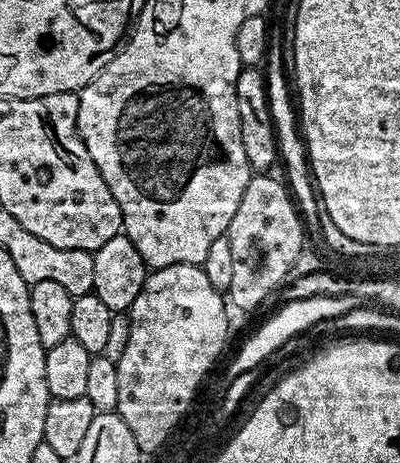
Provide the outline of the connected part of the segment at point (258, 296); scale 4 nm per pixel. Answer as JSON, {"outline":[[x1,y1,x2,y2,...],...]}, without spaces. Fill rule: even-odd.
{"outline":[[272,175,252,176,226,234,230,248,234,250,234,279,230,279,226,293,231,304,240,309,258,308,279,285,283,286,287,272,306,245,306,225,289,186,285,182,283,185,276,177,268,176]]}

